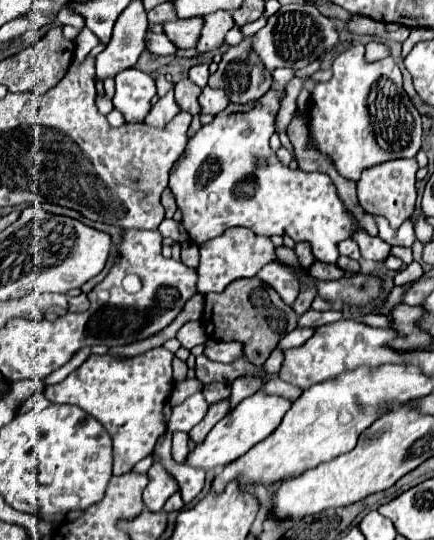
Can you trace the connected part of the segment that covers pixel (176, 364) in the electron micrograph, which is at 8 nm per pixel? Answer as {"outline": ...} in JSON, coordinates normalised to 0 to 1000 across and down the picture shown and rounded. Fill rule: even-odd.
{"outline":[[[408,659],[399,663],[399,704],[403,707],[431,704],[431,674],[422,667],[412,667]]]}

